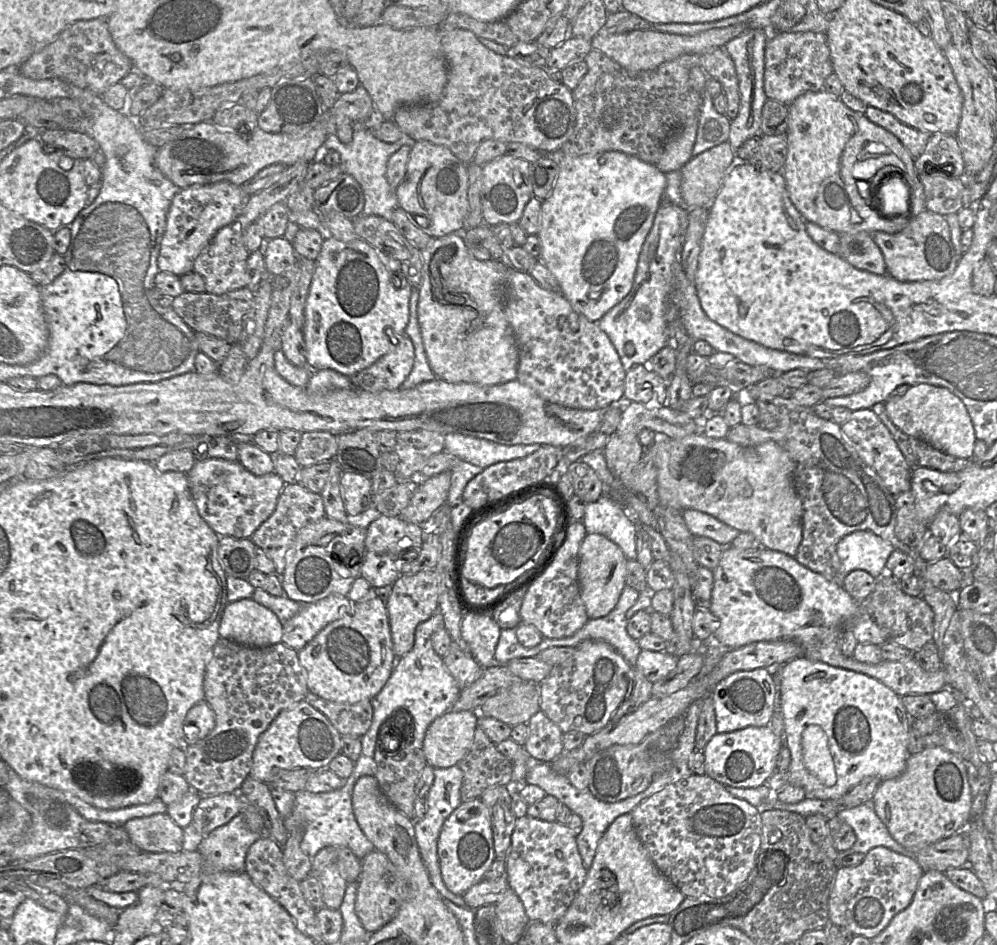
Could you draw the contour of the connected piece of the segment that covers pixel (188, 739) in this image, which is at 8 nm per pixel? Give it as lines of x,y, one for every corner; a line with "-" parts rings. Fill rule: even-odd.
203,700
192,706
183,721
183,745
191,745
205,738
215,727
215,713

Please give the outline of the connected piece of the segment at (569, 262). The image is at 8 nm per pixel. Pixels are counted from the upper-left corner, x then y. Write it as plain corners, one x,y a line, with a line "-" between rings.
605,151
582,156
564,155
558,159
559,173
549,196
542,201
540,211
540,228
537,234
540,244
540,260
555,276
559,283
561,294
572,307
584,315
589,321
597,322
609,310
617,305
632,289
641,247
651,230
655,214
659,208
666,187
666,175
656,165
646,163
634,156
621,151

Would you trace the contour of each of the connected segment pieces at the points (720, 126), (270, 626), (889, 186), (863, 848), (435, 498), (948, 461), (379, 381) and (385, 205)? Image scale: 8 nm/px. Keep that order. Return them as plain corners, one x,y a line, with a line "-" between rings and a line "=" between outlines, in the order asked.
706,84
703,104
698,116
699,124
692,150
693,157
729,139
731,120
726,114
717,112
713,100
714,97
708,92
=
244,598
226,604
219,634
247,647
269,647
282,642
283,624
270,609
=
891,177
877,190
882,211
891,217
903,216
910,206
909,186
904,178
=
871,802
850,809
841,809
837,814
854,831
856,841
845,851
839,852
835,865
841,866
842,859
852,853
867,854
872,848
883,846
898,854
911,854
890,835
887,827
876,815
=
445,471
429,477
417,486
410,503
398,516
407,522
423,524
447,502
451,472
=
885,402
874,404
871,409
888,428
911,468
923,466
943,472
956,472
964,469
971,462
971,459
947,454
934,448
924,440
901,431
889,419
885,409
=
405,334
394,349
380,357
368,368
349,377
356,388
371,393
396,390
401,387
413,369
415,350
=
353,123
353,138
349,144
343,144
336,134
327,136
322,151
334,150
340,155
342,173
353,176
360,184
364,194
364,207
361,215
380,216
392,222
393,213
400,207
396,196
396,188
390,186
386,179
387,162
397,152
402,143
386,143
374,137
372,132
362,123

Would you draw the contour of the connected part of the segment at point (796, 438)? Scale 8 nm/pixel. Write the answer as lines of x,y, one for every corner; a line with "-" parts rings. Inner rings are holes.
760,396
755,402
759,410
766,410
777,417
778,426
773,430
767,430
759,425
745,425
741,422
730,428
726,438
744,447
774,441
788,453
793,461
795,465
793,483
803,508
802,540
794,557
801,565
842,586
847,573
844,573
842,569
836,546
841,538
857,530
870,531
891,543
894,549
911,555
916,562
916,574
928,564
919,558
914,548
910,548
897,538
895,534
897,517
895,496
885,487
876,471
861,459
843,434
841,424
819,417
812,407
798,405
790,397

